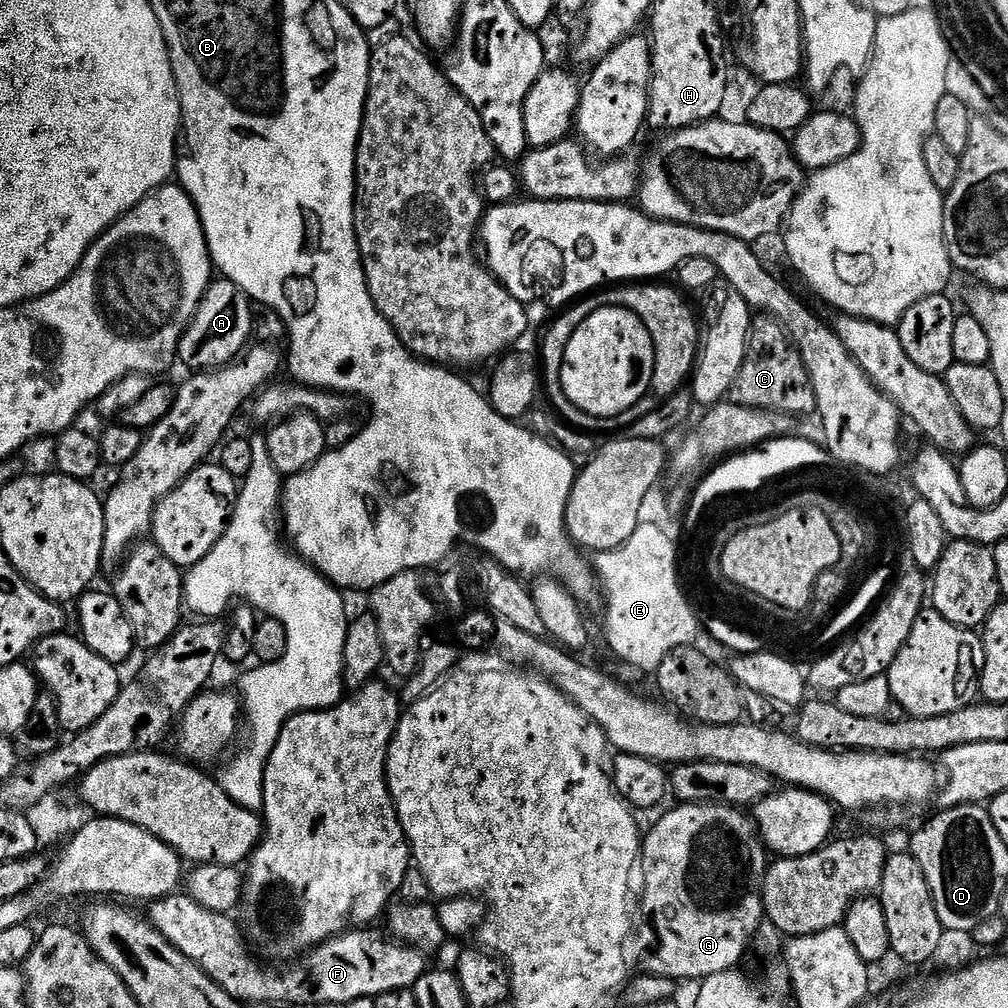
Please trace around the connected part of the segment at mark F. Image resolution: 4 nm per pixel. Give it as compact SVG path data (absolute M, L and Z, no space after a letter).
M187 894L164 896L161 900L151 901L147 908L146 916L152 927L162 933L182 955L193 960L215 984L222 986L226 994L230 994L241 1002L249 1000L252 1004L336 1004L336 1006L342 1006L351 1000L375 998L387 992L403 992L411 989L426 971L426 965L424 965L426 956L419 948L397 942L387 935L384 937L376 932L368 932L372 930L341 932L339 936L325 940L323 944L317 944L316 947L308 949L303 956L291 961L285 967L288 968L285 972L279 972L276 969L279 967L276 966L268 966L268 969L264 969L265 965L250 951L241 925L237 921L235 924L231 920L233 919L231 915L206 910L198 906L198 902L194 902Z

